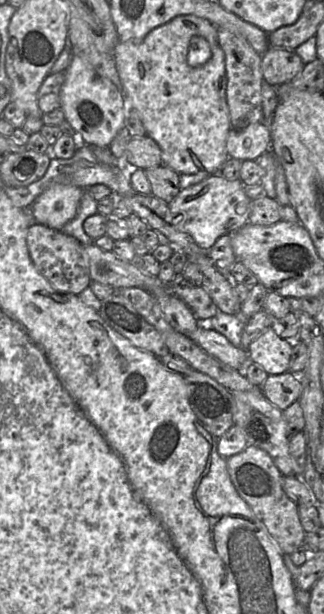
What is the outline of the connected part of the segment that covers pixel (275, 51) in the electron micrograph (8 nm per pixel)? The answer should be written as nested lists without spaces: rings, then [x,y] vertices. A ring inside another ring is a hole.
[[[270,47],[261,56],[261,71],[264,81],[279,87],[301,73],[305,64],[294,50]]]

